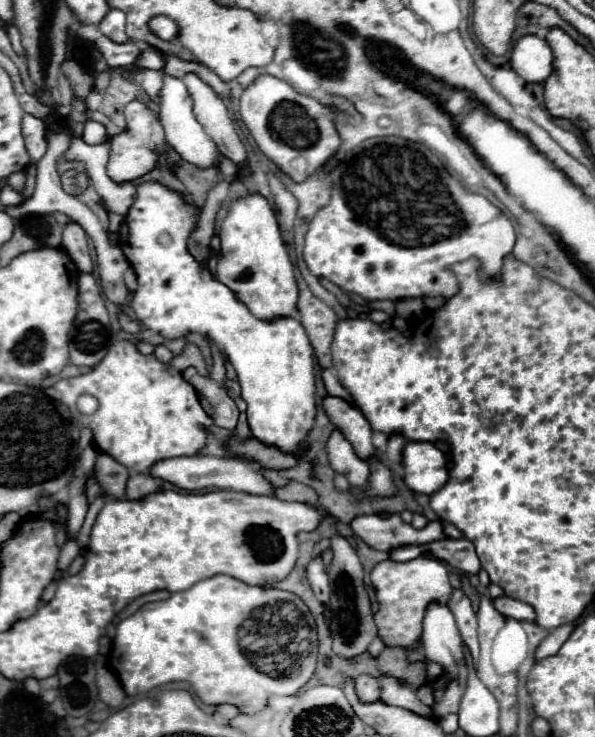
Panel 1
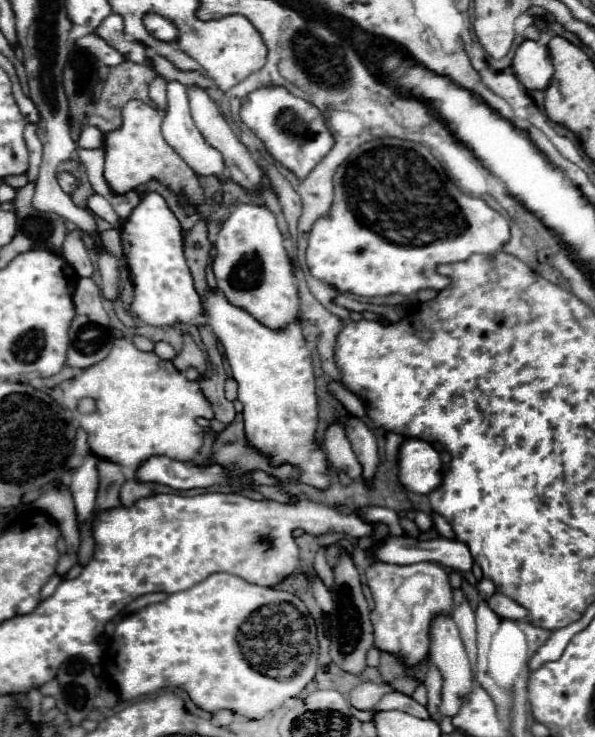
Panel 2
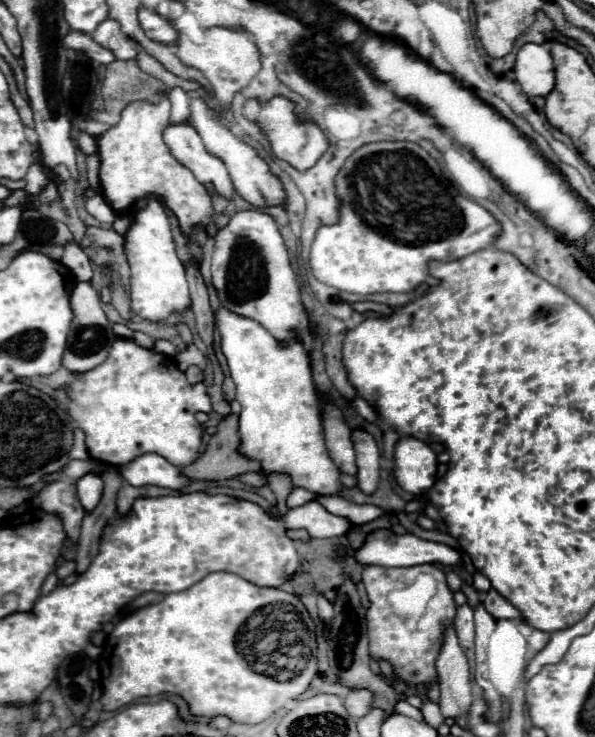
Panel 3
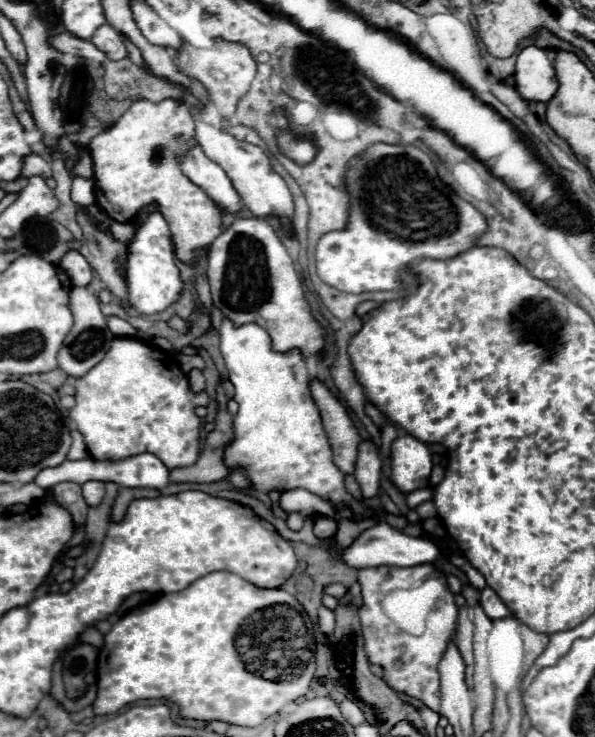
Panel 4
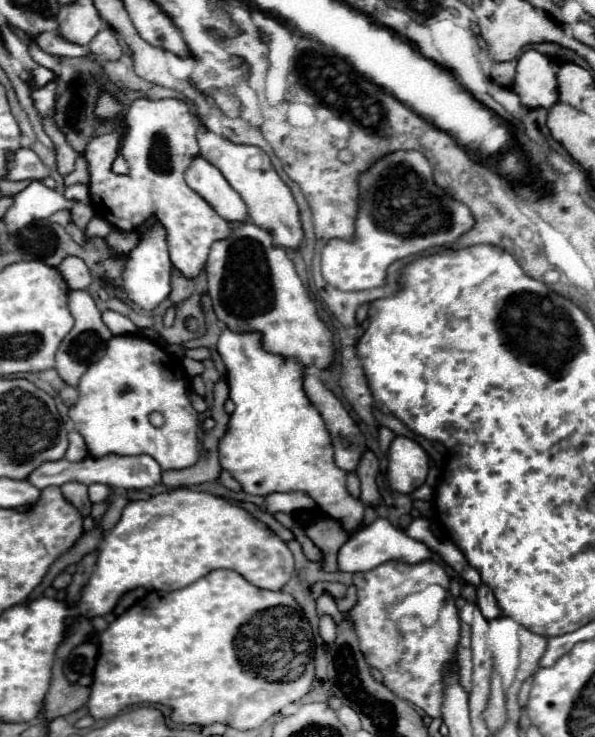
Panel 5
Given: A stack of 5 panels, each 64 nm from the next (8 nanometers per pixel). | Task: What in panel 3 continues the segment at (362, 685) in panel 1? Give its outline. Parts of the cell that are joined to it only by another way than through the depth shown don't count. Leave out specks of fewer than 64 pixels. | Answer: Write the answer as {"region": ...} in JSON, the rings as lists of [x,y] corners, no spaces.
{"region":[[[358,688],[358,690],[352,690],[348,696],[346,696],[346,710],[356,716],[356,718],[362,718],[368,714],[370,706],[372,706],[372,692],[368,688]]]}

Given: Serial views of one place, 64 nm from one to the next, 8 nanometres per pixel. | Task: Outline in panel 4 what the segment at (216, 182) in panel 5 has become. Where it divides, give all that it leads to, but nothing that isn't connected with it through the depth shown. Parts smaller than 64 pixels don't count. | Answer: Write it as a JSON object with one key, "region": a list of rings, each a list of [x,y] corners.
{"region":[[[200,144],[188,148],[188,152],[180,158],[180,168],[196,186],[200,186],[226,212],[236,214],[242,208],[240,196],[234,190],[230,178],[214,160],[210,160],[202,152]]]}

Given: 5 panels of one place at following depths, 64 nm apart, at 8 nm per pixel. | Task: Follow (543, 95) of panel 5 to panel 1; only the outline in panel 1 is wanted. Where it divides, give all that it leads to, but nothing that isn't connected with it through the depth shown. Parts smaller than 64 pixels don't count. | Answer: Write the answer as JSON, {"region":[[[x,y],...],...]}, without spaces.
{"region":[[[526,34],[514,42],[510,66],[526,82],[540,84],[552,74],[552,60],[552,50],[546,40],[538,38],[536,34]]]}

